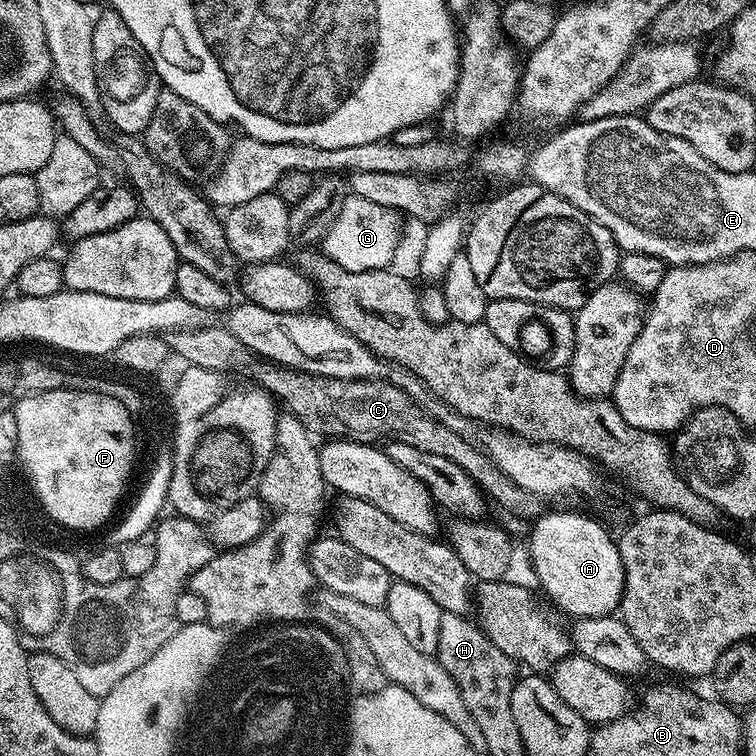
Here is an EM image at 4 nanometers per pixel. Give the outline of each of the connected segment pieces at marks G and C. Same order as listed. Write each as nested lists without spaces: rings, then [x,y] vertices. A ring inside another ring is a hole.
[[[345,195],[338,218],[334,218],[330,230],[324,235],[322,251],[348,272],[388,268],[400,244],[400,224],[396,220],[399,220],[397,213],[391,208],[377,206],[361,196]]]
[[[268,362],[255,363],[252,370],[255,383],[266,389],[277,401],[282,404],[284,402],[287,411],[294,413],[313,437],[356,440],[359,444],[376,444],[389,438],[406,442],[418,450],[450,458],[450,462],[462,466],[462,470],[466,470],[466,474],[470,474],[470,478],[474,478],[480,485],[481,492],[491,499],[493,496],[506,511],[529,518],[541,515],[541,497],[522,490],[522,486],[518,486],[502,470],[498,470],[498,466],[493,464],[485,452],[466,438],[454,434],[450,426],[438,422],[401,388],[387,380],[335,380]]]

